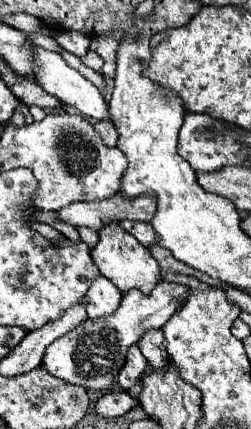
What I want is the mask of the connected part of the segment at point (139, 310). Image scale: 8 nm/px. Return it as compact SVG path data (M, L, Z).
M162 280L156 286L156 290L148 296L144 296L140 290L126 292L114 314L96 320L88 318L68 334L54 340L46 348L40 368L68 384L76 384L86 390L108 390L116 382L116 376L124 366L126 350L132 344L138 344L144 332L160 330L170 320L174 310L180 306L186 292L188 292L186 286L166 282L166 280Z

